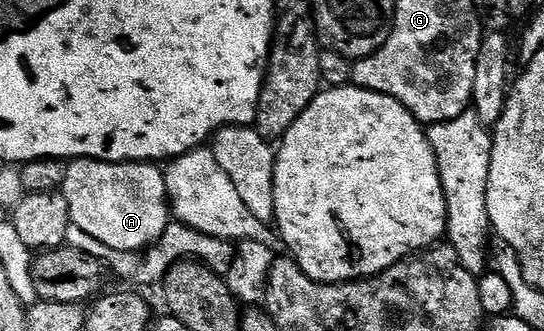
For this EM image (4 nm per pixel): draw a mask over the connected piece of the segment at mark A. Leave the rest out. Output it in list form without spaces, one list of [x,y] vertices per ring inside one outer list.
[[[76,158],[67,164],[65,170],[65,182],[63,183],[61,193],[68,203],[68,210],[71,216],[71,223],[76,224],[85,230],[85,233],[89,234],[92,238],[97,238],[105,246],[110,246],[112,250],[134,252],[136,254],[142,253],[144,250],[151,247],[155,241],[159,240],[162,236],[162,232],[168,226],[169,223],[169,201],[167,199],[167,187],[165,186],[165,178],[163,177],[164,169],[155,162],[140,162],[137,160],[126,160],[118,164],[117,162],[105,162],[104,160],[85,160],[82,158]]]

